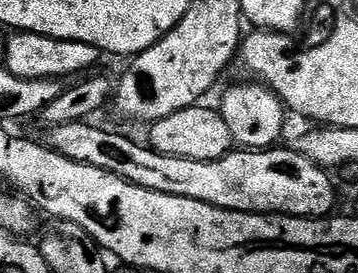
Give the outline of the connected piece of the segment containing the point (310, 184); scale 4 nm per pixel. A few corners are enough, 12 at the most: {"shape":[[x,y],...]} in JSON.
{"shape":[[90,122],[43,146],[141,189],[226,211],[321,219],[335,183],[297,150],[213,161]]}

